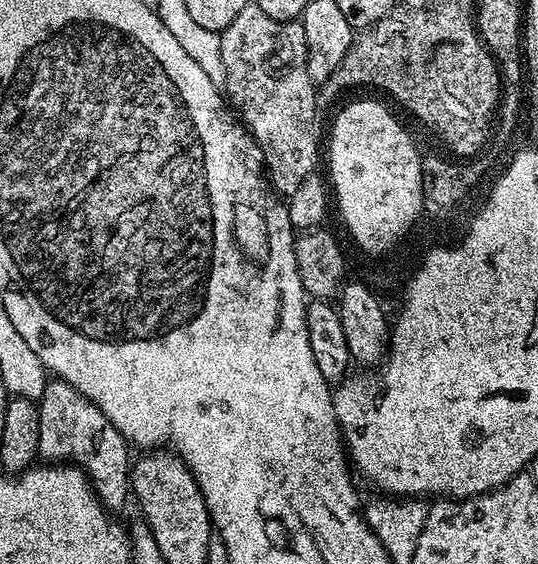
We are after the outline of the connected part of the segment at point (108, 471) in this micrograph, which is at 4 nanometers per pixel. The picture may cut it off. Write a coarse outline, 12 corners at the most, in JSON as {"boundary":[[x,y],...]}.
{"boundary":[[57,378],[36,403],[39,457],[82,469],[103,508],[131,495],[132,448]]}

